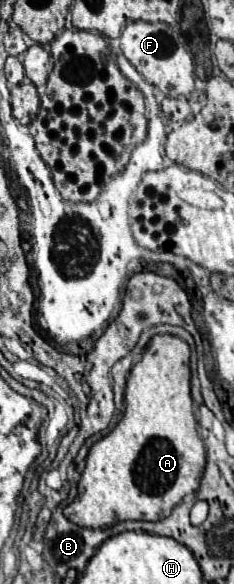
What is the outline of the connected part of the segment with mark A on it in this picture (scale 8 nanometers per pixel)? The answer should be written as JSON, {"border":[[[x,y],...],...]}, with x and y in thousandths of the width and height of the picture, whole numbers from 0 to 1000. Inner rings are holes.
{"border":[[[662,575],[611,616],[568,627],[534,664],[534,709],[517,723],[380,767],[372,798],[338,822],[338,846],[269,880],[329,901],[355,904],[457,904],[500,890],[697,890],[782,856],[782,849],[842,842],[868,801],[876,801],[876,764],[842,743],[842,719],[825,709],[816,682],[816,630],[808,630],[808,589],[756,575]]]}

